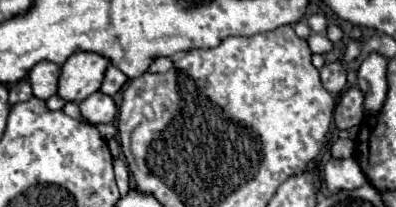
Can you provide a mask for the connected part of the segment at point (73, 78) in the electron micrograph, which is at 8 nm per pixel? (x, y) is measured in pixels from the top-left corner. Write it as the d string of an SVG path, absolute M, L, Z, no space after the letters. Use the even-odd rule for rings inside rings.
M79 51L71 55L61 67L57 95L65 101L81 103L91 93L99 91L107 65L109 59L99 53Z

